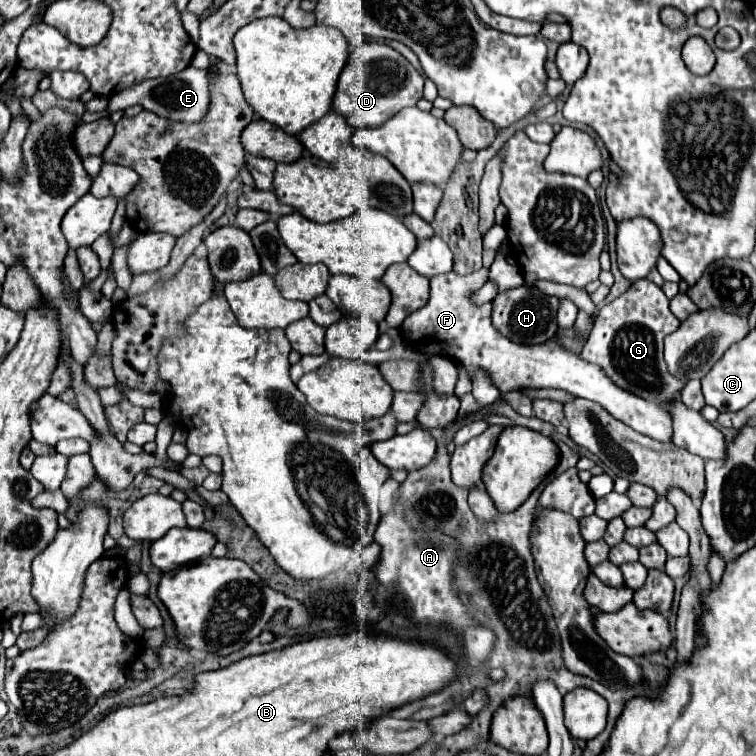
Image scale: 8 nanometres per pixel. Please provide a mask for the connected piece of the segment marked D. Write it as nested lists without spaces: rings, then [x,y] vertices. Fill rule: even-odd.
[[[365,41],[349,57],[345,69],[339,75],[337,91],[333,97],[333,111],[347,117],[349,125],[357,129],[379,127],[401,109],[415,105],[421,97],[423,97],[423,75],[419,75],[417,69],[389,45]]]

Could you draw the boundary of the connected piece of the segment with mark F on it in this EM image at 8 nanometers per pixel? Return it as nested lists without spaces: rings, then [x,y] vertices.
[[[485,267],[469,275],[449,271],[431,277],[431,301],[419,311],[411,313],[401,325],[405,343],[413,351],[451,359],[453,363],[461,365],[471,379],[481,371],[491,379],[501,395],[523,387],[563,389],[575,397],[597,401],[615,419],[623,421],[643,435],[649,435],[657,441],[671,441],[671,417],[667,409],[633,393],[625,393],[625,389],[613,385],[613,381],[605,377],[605,371],[599,365],[583,361],[577,353],[565,349],[559,343],[559,337],[553,337],[541,345],[521,345],[497,333],[497,327],[491,323],[491,303],[475,305],[471,301],[471,297],[485,285],[487,279],[489,269]]]

